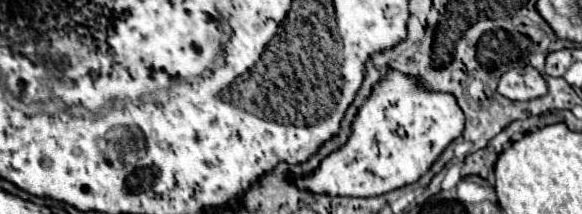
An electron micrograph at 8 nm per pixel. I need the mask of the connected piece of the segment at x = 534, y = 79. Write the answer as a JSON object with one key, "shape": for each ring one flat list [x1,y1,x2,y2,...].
{"shape":[[532,66,512,68,500,76,500,94,510,100,532,100,548,92,548,86,540,72]]}

